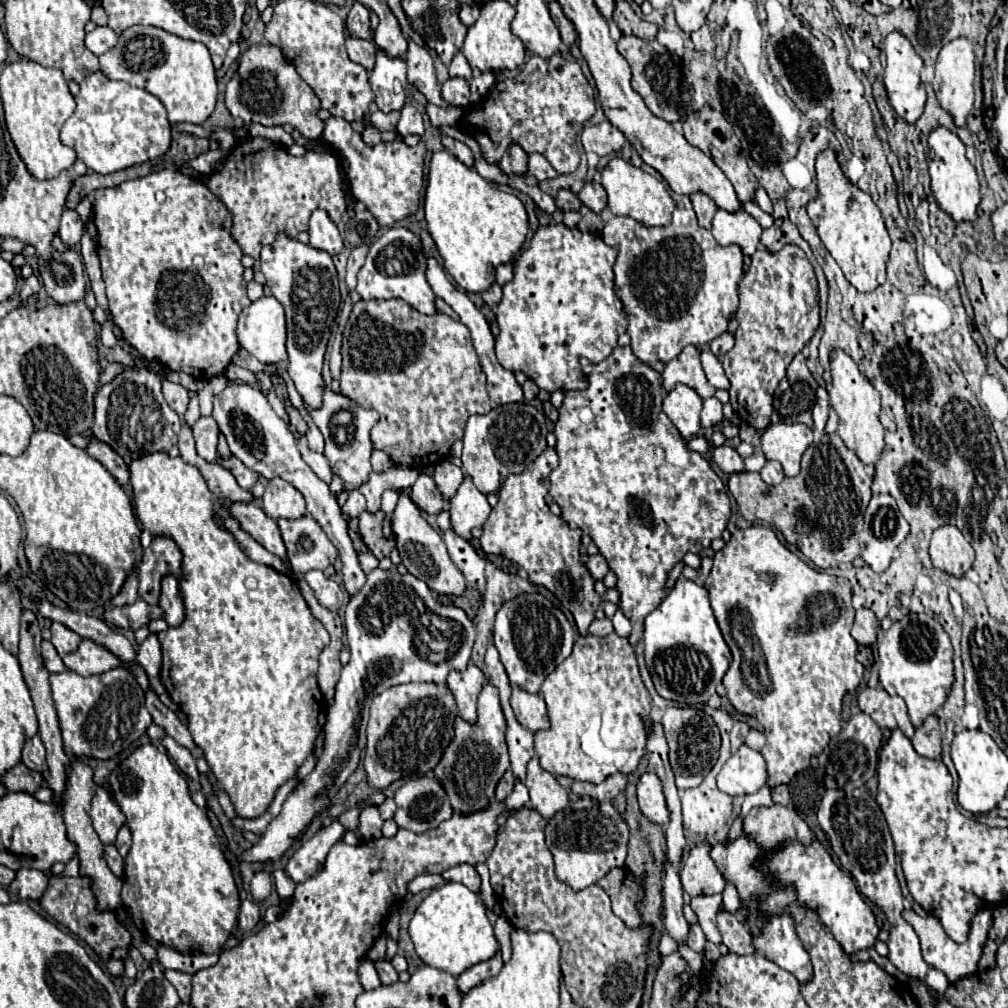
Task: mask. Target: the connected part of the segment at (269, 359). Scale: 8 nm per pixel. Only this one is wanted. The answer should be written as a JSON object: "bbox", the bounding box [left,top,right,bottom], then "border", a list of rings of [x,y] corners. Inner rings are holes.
{"bbox":[239,297,286,363],"border":[[[261,297],[239,317],[239,345],[261,363],[285,363],[286,319],[283,305],[275,297]]]}

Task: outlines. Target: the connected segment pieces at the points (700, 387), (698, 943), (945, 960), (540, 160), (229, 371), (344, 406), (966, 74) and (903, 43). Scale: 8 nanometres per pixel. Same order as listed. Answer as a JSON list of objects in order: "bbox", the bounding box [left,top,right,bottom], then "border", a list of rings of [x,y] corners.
[{"bbox":[661,345,715,399],"border":[[[693,345],[683,349],[683,353],[679,357],[665,363],[665,369],[661,375],[663,375],[665,391],[671,391],[671,389],[675,389],[675,385],[683,383],[683,385],[689,385],[691,389],[695,389],[703,399],[707,399],[715,393],[715,389],[711,389],[711,385],[707,385],[707,379],[701,369],[701,361],[699,361],[699,351]]]},{"bbox":[687,923,707,953],"border":[[[693,923],[693,925],[691,925],[691,929],[689,929],[689,939],[687,939],[687,945],[689,945],[693,951],[703,953],[705,943],[707,943],[707,937],[705,937],[705,933],[703,933],[701,925],[699,925],[699,923]]]},{"bbox":[903,909,991,983],"border":[[[983,909],[983,911],[977,911],[971,919],[971,927],[969,927],[969,935],[967,935],[967,941],[965,943],[955,943],[953,939],[947,937],[947,933],[943,931],[941,927],[941,921],[933,915],[927,915],[927,917],[919,917],[915,911],[903,911],[903,919],[907,923],[913,925],[915,933],[919,935],[921,939],[921,953],[923,953],[923,959],[927,965],[943,971],[949,979],[949,983],[957,981],[959,977],[967,977],[971,973],[977,971],[977,961],[981,957],[981,949],[983,949],[983,943],[987,939],[987,931],[991,927],[991,911]]]},{"bbox":[527,153,557,181],"border":[[[539,153],[529,155],[529,171],[527,173],[531,177],[535,177],[537,181],[545,181],[545,179],[557,177],[557,171],[551,167],[551,163],[543,155],[539,155]]]},{"bbox":[224,363,256,385],"border":[[[231,363],[224,372],[224,375],[229,381],[242,380],[245,383],[254,385],[256,383],[256,376],[248,369],[241,368],[234,363]]]},{"bbox":[307,389,379,491],"border":[[[327,389],[323,395],[323,407],[321,409],[307,409],[319,427],[319,431],[325,437],[325,457],[329,459],[329,465],[333,473],[341,475],[345,489],[351,491],[355,485],[361,485],[367,481],[367,473],[371,473],[371,453],[373,453],[373,441],[371,441],[371,429],[379,421],[379,413],[375,409],[365,409],[359,403],[351,401],[349,397],[341,395],[339,391]]]},{"bbox":[933,39,973,127],"border":[[[955,39],[947,43],[935,63],[935,79],[933,79],[933,89],[937,95],[939,105],[951,113],[953,121],[957,127],[965,127],[965,119],[973,107],[973,47],[967,39]]]},{"bbox":[885,33,927,125],"border":[[[889,33],[885,39],[885,57],[887,57],[887,65],[885,65],[885,91],[889,97],[889,103],[893,107],[893,111],[905,119],[909,125],[917,123],[917,119],[923,115],[923,107],[927,101],[925,95],[925,85],[921,83],[921,69],[923,69],[923,61],[921,57],[915,53],[915,49],[911,47],[911,43],[907,41],[907,37],[903,37],[901,33]]]}]

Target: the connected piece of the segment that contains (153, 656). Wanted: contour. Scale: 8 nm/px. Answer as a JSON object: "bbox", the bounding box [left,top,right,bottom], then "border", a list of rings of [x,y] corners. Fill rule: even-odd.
{"bbox":[135,633,161,679],"border":[[[151,633],[141,643],[141,647],[135,655],[135,665],[139,665],[147,673],[149,679],[159,677],[159,671],[161,671],[161,645],[157,641],[157,635]]]}

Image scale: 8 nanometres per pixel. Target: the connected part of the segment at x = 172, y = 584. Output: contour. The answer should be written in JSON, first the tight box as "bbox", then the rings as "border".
{"bbox":[159,575,185,627],"border":[[[167,575],[161,581],[161,601],[159,607],[165,613],[165,621],[171,627],[179,627],[185,619],[185,603],[181,597],[181,589],[179,589],[179,581],[173,575]]]}

